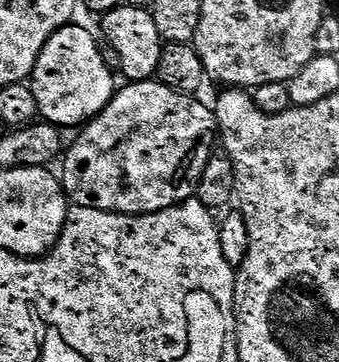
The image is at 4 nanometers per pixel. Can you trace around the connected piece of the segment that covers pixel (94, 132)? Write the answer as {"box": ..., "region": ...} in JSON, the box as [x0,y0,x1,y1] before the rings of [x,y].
{"box":[61,81,217,215],"region":[[[131,81],[123,86],[116,90],[115,96],[109,101],[107,108],[80,130],[84,131],[76,137],[75,144],[72,147],[70,144],[66,148],[65,154],[61,159],[61,164],[63,163],[63,171],[61,170],[63,192],[67,194],[68,200],[74,206],[84,207],[85,209],[97,209],[98,211],[111,211],[114,215],[152,215],[158,211],[175,207],[178,203],[186,203],[188,199],[196,194],[199,182],[202,180],[203,171],[213,156],[214,147],[217,147],[217,128],[214,110],[208,104],[206,107],[199,100],[201,98],[174,91],[158,81]]]}

